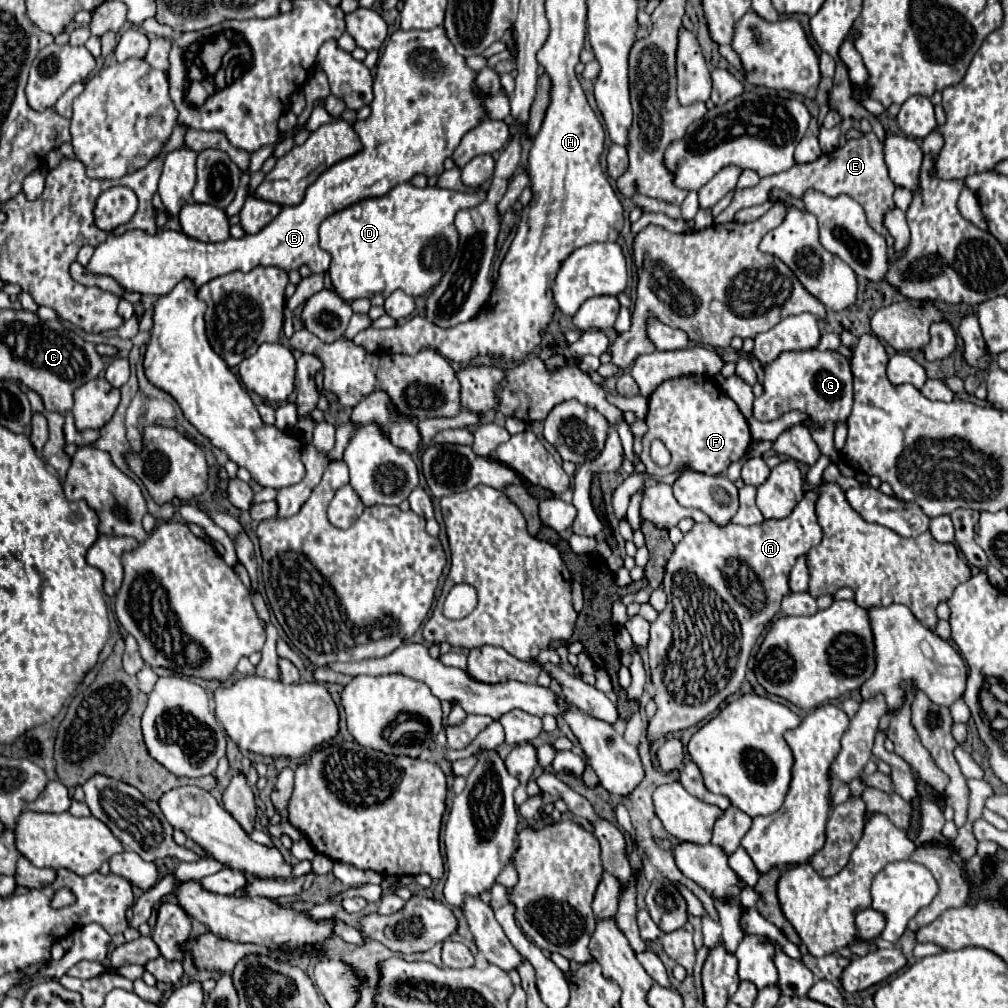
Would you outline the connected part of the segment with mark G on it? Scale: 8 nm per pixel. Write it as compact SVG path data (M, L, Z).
M791 350L781 352L771 364L765 364L763 378L763 396L755 398L755 418L761 422L771 422L783 416L789 410L807 412L813 422L819 426L811 428L815 442L823 456L833 464L839 462L839 452L833 444L833 430L837 420L847 420L853 406L853 374L851 360L839 352L821 352L813 350Z

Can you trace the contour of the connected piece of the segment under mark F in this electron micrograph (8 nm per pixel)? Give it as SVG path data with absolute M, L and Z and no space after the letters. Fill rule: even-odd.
M679 376L661 382L649 396L647 432L643 436L641 462L647 466L647 474L663 478L671 472L679 472L691 466L703 474L725 474L729 464L743 458L751 444L751 432L739 406L721 390L711 376ZM653 440L661 440L671 452L669 466L657 466L649 456Z

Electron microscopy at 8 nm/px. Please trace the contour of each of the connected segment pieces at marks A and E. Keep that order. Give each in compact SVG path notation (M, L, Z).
M807 492L791 516L783 520L765 520L755 526L727 524L727 528L719 528L711 522L695 524L675 546L663 578L667 608L651 624L651 638L647 644L651 680L655 686L653 700L657 704L657 712L649 720L649 740L695 726L741 688L751 648L779 612L783 596L789 594L787 580L795 560L821 542L815 500L817 492Z
M869 132L867 136L857 138L857 140L849 140L845 146L837 148L837 150L831 152L831 154L823 154L823 156L821 156L819 160L815 160L815 162L809 162L809 164L795 164L795 166L791 166L791 168L785 170L785 172L773 174L773 176L765 176L765 178L761 178L759 184L753 186L753 188L743 188L743 190L741 190L741 188L735 188L735 196L733 196L731 204L715 218L715 224L731 222L737 210L765 202L765 200L769 198L769 192L771 192L773 188L785 190L787 194L791 194L791 196L795 196L795 198L801 198L807 188L819 190L819 192L829 194L829 196L847 194L847 196L851 196L853 200L857 200L857 202L863 206L863 210L867 212L867 224L869 224L877 234L881 234L881 236L889 242L889 246L893 244L891 234L887 232L887 228L883 228L883 212L887 212L887 208L891 208L891 204L895 204L895 202L893 202L895 184L893 184L893 180L889 178L887 164L885 164L885 158L883 158L883 146L881 146L879 138L875 136L875 132Z

